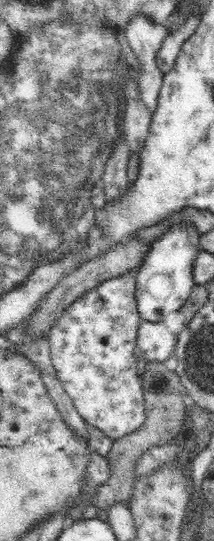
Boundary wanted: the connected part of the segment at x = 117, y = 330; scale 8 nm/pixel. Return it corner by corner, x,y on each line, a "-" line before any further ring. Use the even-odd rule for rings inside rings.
145,258
140,259
138,267
129,269
118,277
105,279
99,286
82,295
76,303
66,308
56,325
49,331
49,350
58,381
72,398
74,407
87,425
93,425
113,441
126,437
136,431
146,419
145,401
141,378
136,372
134,349
137,341
140,315
136,302
136,276

